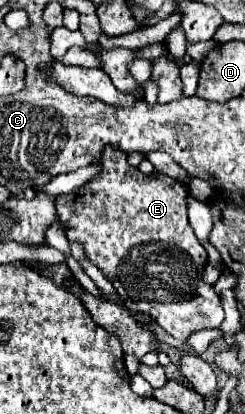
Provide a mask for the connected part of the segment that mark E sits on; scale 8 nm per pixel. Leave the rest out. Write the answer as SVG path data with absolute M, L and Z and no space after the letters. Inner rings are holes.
M106 147L102 153L102 173L80 191L58 197L56 205L58 217L66 229L66 237L84 245L88 259L98 265L106 279L114 285L116 293L122 299L122 305L128 311L152 317L166 333L170 333L178 341L186 341L194 331L200 329L216 329L224 321L220 295L214 291L212 285L202 281L208 253L196 239L188 221L186 197L188 191L180 181L158 171L144 175L136 167L130 167L126 163L124 151ZM96 195L104 195L102 207L108 209L106 213L98 209Z

